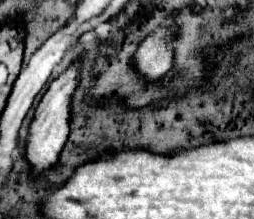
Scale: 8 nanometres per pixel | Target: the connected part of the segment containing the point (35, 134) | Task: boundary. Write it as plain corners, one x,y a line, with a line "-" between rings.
73,59
73,63
51,81
47,93
43,95
41,103
35,109
35,119
31,123
31,137
27,141
27,153
29,161
33,161
33,171
43,171
49,169
47,165
55,165
59,159
59,153
67,141
69,135
69,119
71,119
71,99
79,83
79,73
81,73
81,59

